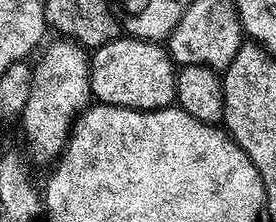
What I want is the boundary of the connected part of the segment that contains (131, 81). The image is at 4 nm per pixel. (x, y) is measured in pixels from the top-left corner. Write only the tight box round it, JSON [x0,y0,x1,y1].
[89,35,176,109]

